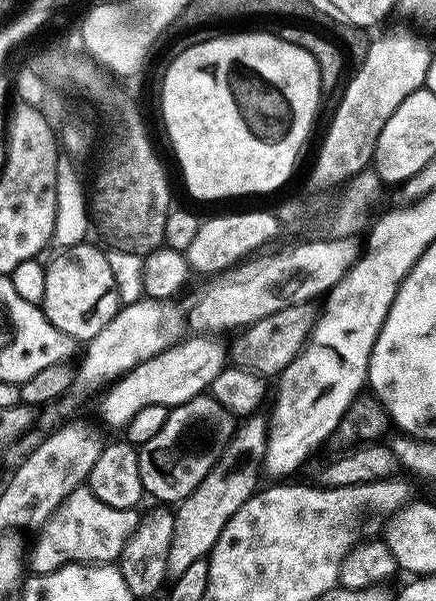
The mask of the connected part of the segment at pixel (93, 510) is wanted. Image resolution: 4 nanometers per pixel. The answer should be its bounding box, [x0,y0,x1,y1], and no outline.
[30,488,139,574]

